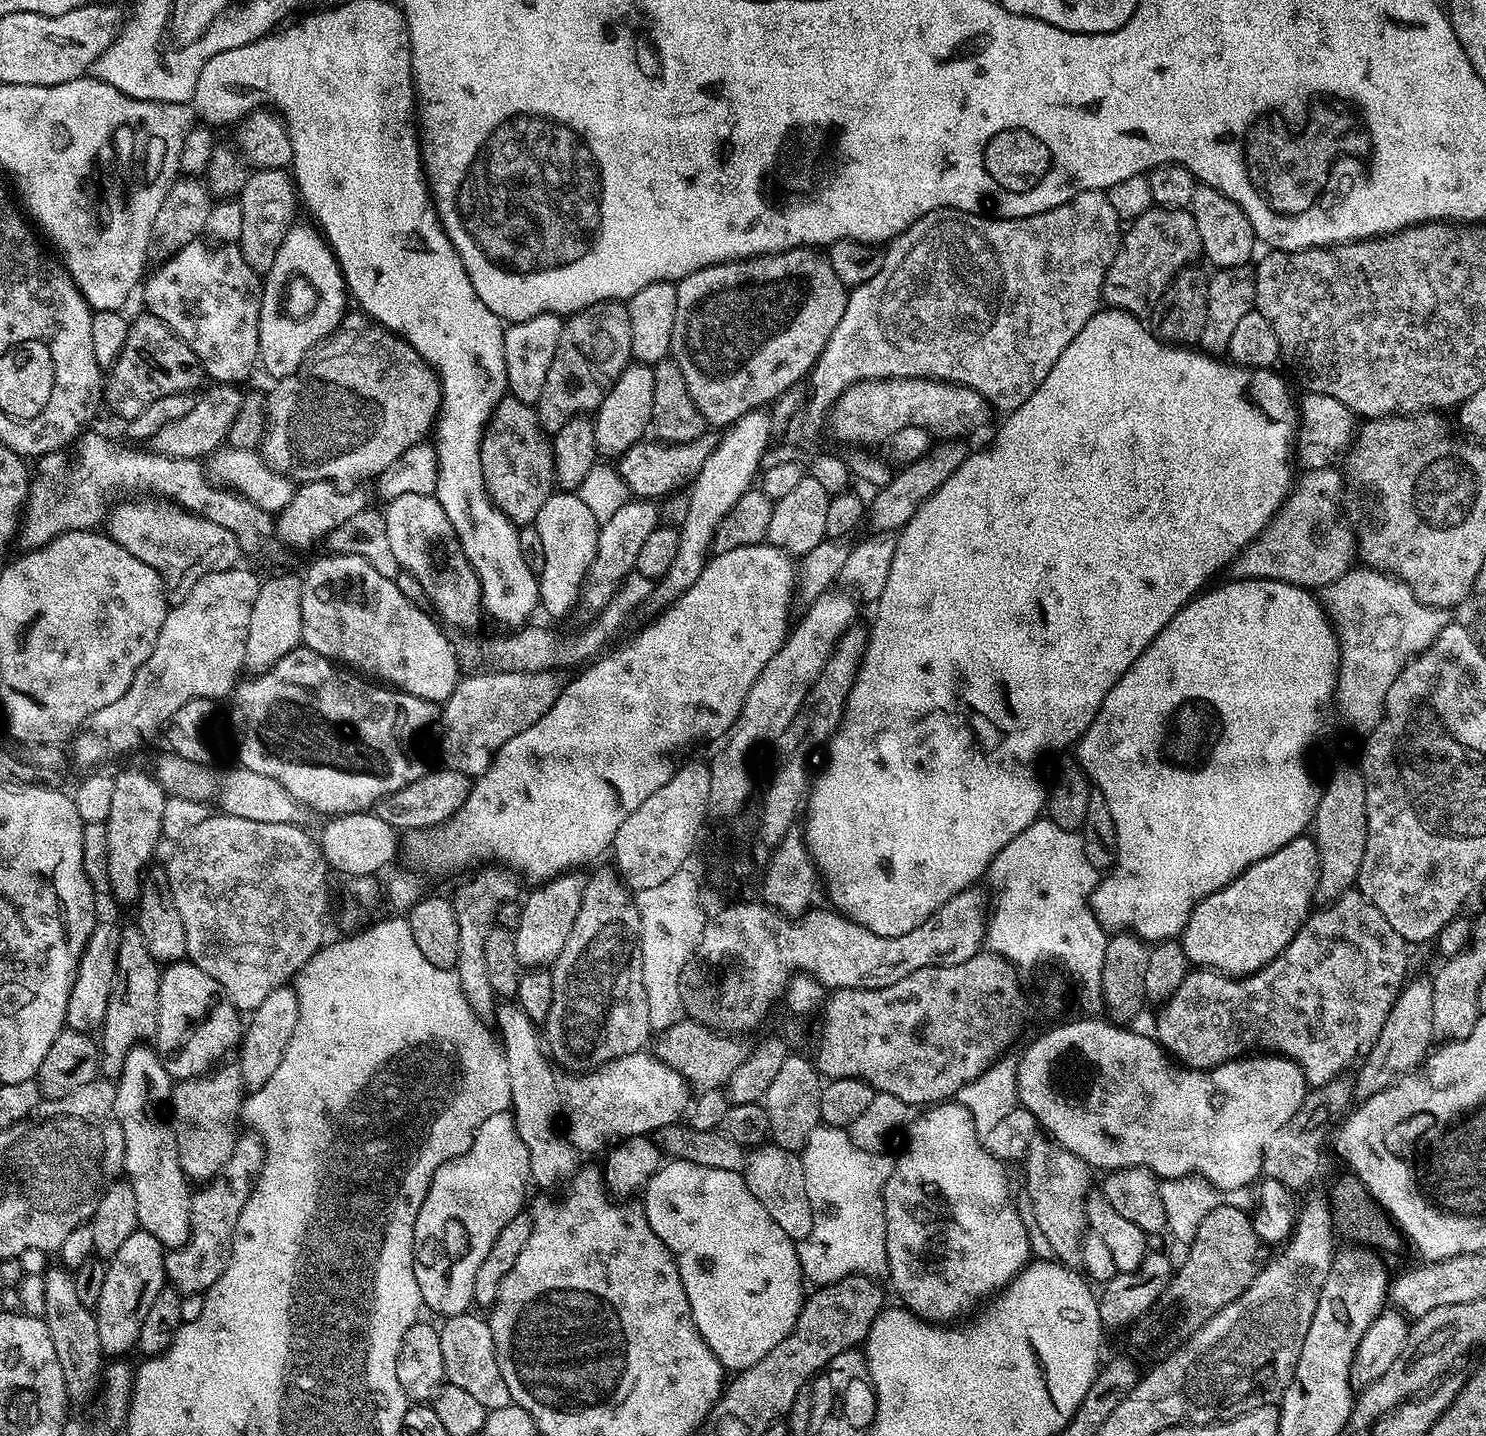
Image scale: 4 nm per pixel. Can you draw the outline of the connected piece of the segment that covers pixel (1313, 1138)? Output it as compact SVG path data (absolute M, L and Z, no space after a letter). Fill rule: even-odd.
M1337 1078L1322 1087L1309 1089L1293 1118L1270 1138L1263 1150L1261 1175L1265 1179L1278 1180L1290 1191L1298 1192L1298 1189L1308 1185L1317 1176L1322 1162L1323 1137L1330 1123L1334 1124L1351 1105L1350 1098L1354 1096L1353 1087L1346 1086L1345 1082L1345 1079Z

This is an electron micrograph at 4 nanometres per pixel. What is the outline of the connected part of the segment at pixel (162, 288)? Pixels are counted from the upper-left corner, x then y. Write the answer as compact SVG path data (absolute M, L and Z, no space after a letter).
M197 238L188 244L183 244L177 248L175 252L167 257L165 264L160 264L156 269L147 273L146 279L142 284L142 292L144 288L144 304L151 315L156 316L164 325L169 328L182 342L186 342L186 346L190 346L190 350L194 350L194 354L200 360L200 365L204 367L205 373L213 381L221 384L236 384L244 380L252 372L252 367L257 367L258 357L260 354L260 343L258 342L258 334L260 333L260 314L262 311L262 276L261 273L250 270L250 266L246 262L246 258L242 258L242 250L239 243L222 244L219 242L212 243L204 238Z

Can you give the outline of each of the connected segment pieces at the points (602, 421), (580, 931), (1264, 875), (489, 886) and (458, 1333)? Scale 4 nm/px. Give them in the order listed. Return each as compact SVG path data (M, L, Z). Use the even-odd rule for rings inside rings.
M630 362L618 374L618 378L613 380L610 390L602 398L600 407L594 413L594 442L596 451L601 457L612 456L618 458L630 446L641 443L645 439L644 431L649 431L652 422L652 411L654 410L654 374L653 365Z
M608 868L591 873L586 894L582 894L582 910L578 910L578 918L574 918L570 938L566 938L562 954L558 954L556 963L550 968L554 982L554 1002L550 1002L550 1014L544 1019L542 1036L551 1059L557 1065L560 1063L562 1067L568 1068L564 1070L576 1074L601 1068L603 1064L626 1054L645 1051L647 1044L644 1043L648 1035L650 1040L654 1032L642 978L640 915L628 885L620 879L619 872Z
M1311 835L1296 836L1290 842L1286 842L1286 846L1282 846L1278 850L1274 850L1274 854L1270 854L1266 858L1262 858L1258 862L1254 862L1245 872L1238 878L1231 880L1222 890L1218 890L1214 894L1210 894L1206 898L1202 898L1202 902L1198 902L1198 906L1194 906L1194 910L1190 914L1190 918L1186 922L1182 933L1182 943L1186 958L1189 965L1199 966L1201 968L1211 968L1215 971L1224 973L1225 976L1249 976L1250 973L1256 972L1259 968L1265 968L1270 961L1278 958L1278 954L1282 954L1286 950L1286 946L1290 946L1290 942L1298 934L1298 930L1308 919L1314 908L1316 900L1316 887L1320 881L1320 854L1315 839Z
M488 866L477 867L475 869L477 872L469 880L464 880L457 886L456 896L451 897L451 902L458 914L458 942L460 943L458 962L454 971L460 977L462 990L477 1016L488 1018L495 1013L498 997L490 986L490 978L486 975L486 934L496 924L496 911L501 904L515 897L512 895L519 890L521 881L515 871L505 871L500 866L484 867Z
M472 1315L450 1316L439 1325L444 1375L447 1383L462 1386L462 1390L468 1391L477 1402L482 1402L484 1408L505 1408L512 1403L512 1399L510 1390L506 1390L502 1370L498 1370L498 1358L490 1326L487 1319L480 1317L479 1320Z

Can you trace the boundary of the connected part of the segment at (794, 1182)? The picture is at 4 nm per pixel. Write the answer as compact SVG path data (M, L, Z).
M765 1142L748 1152L748 1164L742 1175L746 1186L750 1186L750 1194L754 1194L758 1202L762 1202L766 1214L770 1214L770 1218L774 1218L774 1222L778 1222L778 1226L786 1230L791 1240L799 1242L806 1238L806 1234L810 1234L810 1198L806 1198L806 1174L797 1153L787 1152L785 1148Z

